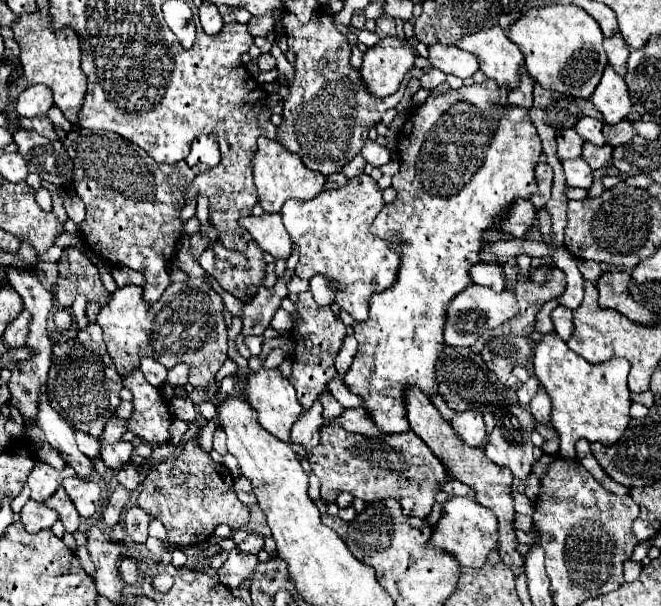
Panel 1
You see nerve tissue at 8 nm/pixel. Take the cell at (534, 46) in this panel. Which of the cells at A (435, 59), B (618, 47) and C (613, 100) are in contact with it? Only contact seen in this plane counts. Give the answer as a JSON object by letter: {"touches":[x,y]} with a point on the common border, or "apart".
{"A":"apart","B":{"touches":[605,51]},"C":{"touches":[599,81]}}

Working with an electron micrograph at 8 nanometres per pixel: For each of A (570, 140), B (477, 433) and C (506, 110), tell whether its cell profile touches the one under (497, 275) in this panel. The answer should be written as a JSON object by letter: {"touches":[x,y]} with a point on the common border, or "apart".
{"A":"apart","B":"apart","C":{"touches":[470,271]}}

